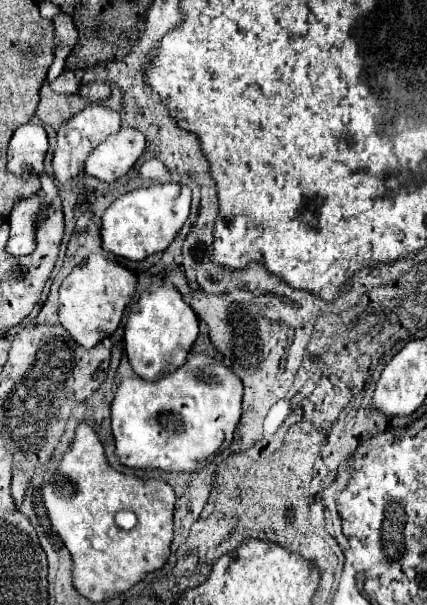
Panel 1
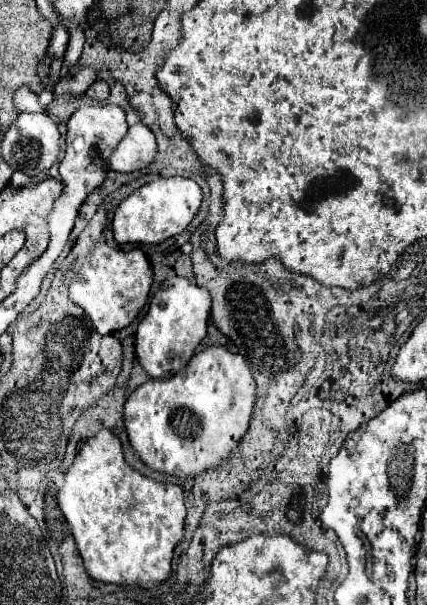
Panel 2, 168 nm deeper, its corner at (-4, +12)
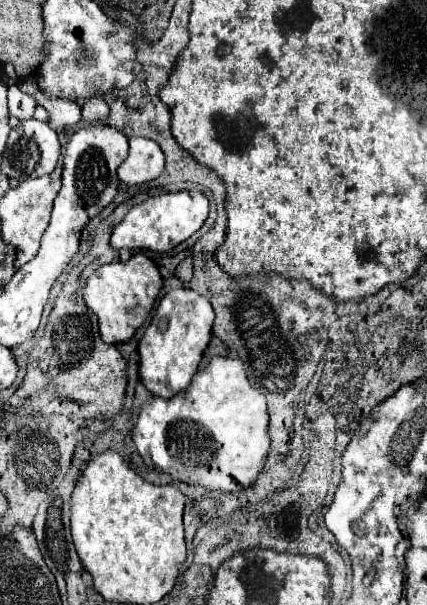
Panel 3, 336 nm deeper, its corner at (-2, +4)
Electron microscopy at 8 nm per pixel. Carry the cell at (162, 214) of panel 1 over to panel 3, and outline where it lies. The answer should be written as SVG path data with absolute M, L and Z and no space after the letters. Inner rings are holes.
M194 190L194 192L170 192L148 198L146 202L134 206L126 218L114 228L110 244L114 250L154 250L154 252L168 252L180 242L188 240L194 232L202 228L210 212L208 198Z

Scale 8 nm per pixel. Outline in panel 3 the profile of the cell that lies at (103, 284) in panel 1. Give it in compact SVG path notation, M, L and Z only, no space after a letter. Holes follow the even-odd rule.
M144 254L132 256L128 262L110 262L100 266L84 286L84 300L96 312L100 336L106 344L124 344L146 322L154 302L162 290L162 276L158 266Z

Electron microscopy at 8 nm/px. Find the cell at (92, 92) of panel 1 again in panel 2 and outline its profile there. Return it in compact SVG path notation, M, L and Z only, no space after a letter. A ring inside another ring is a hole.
M96 80L88 90L86 90L86 96L90 100L106 100L110 94L110 86L104 82L104 80Z

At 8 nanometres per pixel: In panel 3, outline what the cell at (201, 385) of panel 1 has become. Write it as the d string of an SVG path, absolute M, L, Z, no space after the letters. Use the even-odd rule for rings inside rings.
M214 356L208 368L194 374L188 390L170 400L152 398L142 406L142 412L132 430L132 440L142 460L150 468L162 470L172 478L182 480L184 484L236 494L246 490L264 468L270 450L268 420L270 418L266 412L266 398L260 390L250 386L242 360Z

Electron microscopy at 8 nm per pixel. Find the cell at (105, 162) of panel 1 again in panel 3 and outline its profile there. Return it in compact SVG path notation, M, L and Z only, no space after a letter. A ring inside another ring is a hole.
M130 138L130 154L118 168L118 178L128 184L144 184L164 172L164 154L150 138Z

